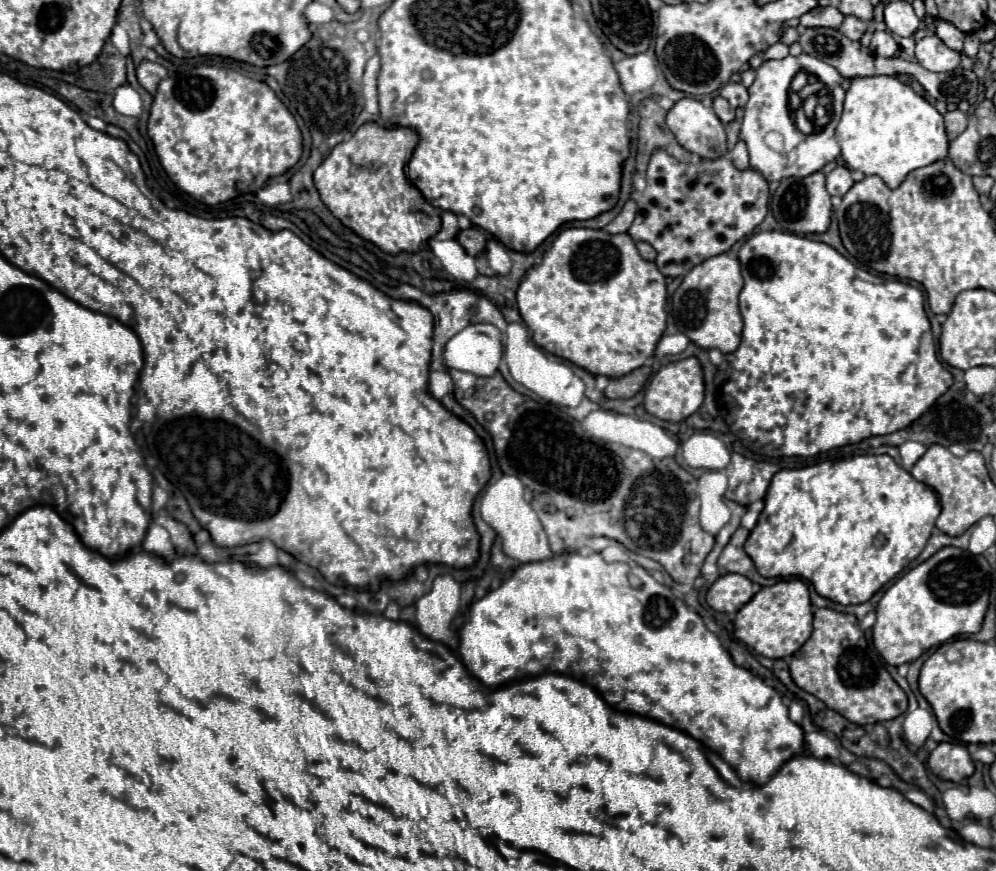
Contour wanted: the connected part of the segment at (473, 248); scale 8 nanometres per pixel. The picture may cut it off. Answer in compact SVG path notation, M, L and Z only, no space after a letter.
M472 226L472 228L466 228L466 230L460 230L458 236L456 236L458 244L470 254L470 256L478 256L482 254L482 250L486 248L486 234L484 230Z

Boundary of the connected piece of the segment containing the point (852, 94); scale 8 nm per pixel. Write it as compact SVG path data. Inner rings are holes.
M896 76L854 78L844 100L844 112L836 128L842 158L850 170L880 176L890 188L898 188L908 172L948 156L944 116Z

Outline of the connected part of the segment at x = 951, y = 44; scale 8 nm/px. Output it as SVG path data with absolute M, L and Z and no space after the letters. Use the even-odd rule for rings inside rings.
M936 16L936 18L934 18L934 28L936 28L936 30L934 30L936 36L938 36L938 38L948 46L948 48L962 52L964 34L962 34L962 32L952 24L952 22L948 22L948 20Z

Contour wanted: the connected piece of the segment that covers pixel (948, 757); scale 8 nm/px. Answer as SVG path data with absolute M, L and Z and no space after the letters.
M940 742L932 750L928 766L938 778L952 782L962 782L964 778L970 778L974 774L974 762L968 750L952 742Z

